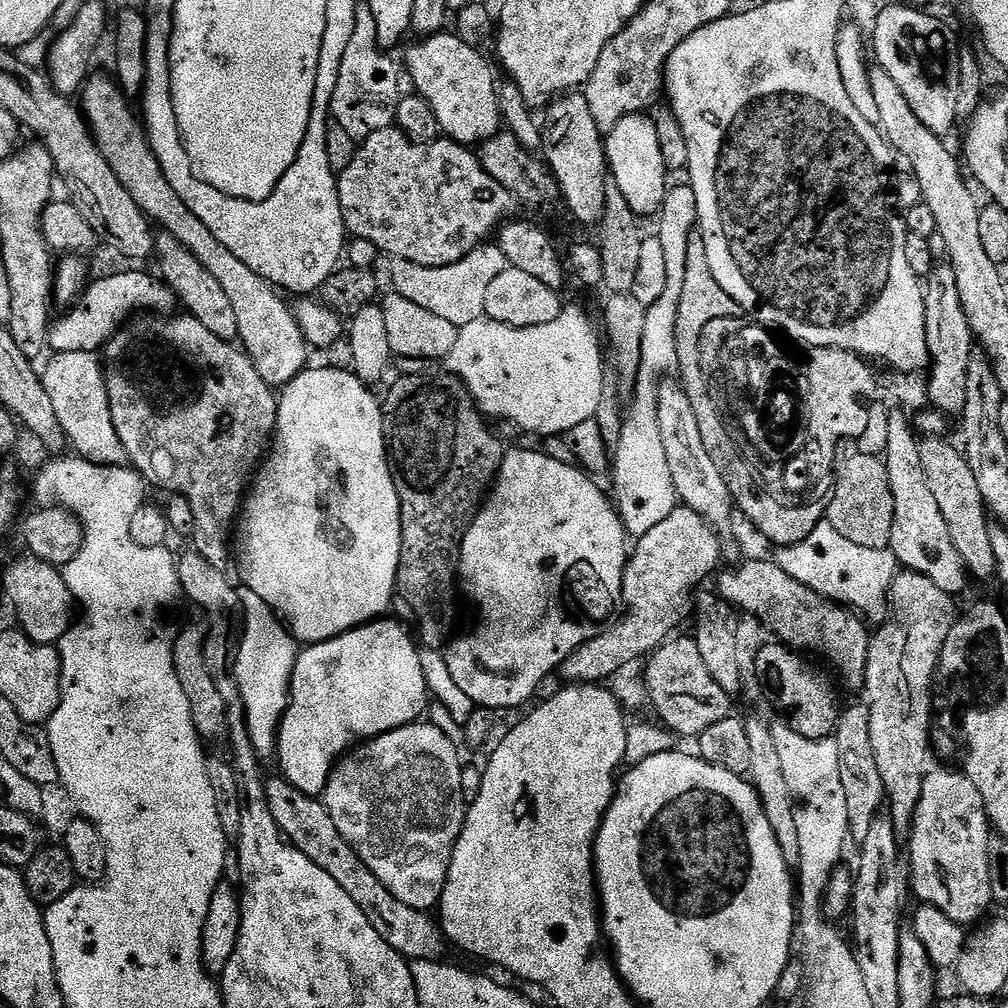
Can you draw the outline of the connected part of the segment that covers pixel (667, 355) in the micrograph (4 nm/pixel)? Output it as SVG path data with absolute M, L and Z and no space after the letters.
M683 182L684 184L676 184L667 189L664 193L664 206L658 213L660 219L660 256L664 259L664 289L660 292L660 297L653 304L647 305L648 313L646 314L646 326L642 329L642 354L640 355L640 366L634 373L636 379L636 393L632 396L632 417L628 416L624 421L622 430L620 431L620 441L614 445L614 455L610 460L610 481L616 487L616 496L614 495L614 507L620 513L620 521L624 523L624 531L629 537L639 538L650 534L650 530L654 530L654 526L658 526L658 522L670 518L670 514L678 507L678 497L674 490L674 478L670 478L670 466L666 462L666 449L662 447L662 430L658 430L658 390L660 389L660 381L665 379L669 374L677 371L676 363L678 362L678 346L674 338L674 326L678 322L678 302L682 298L682 282L686 282L686 246L690 242L690 234L697 227L698 221L698 198L694 198L694 190L691 183Z

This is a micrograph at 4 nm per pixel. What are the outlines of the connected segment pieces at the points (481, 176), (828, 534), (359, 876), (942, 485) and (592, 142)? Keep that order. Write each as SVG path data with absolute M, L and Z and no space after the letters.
M389 126L386 130L378 130L363 140L359 147L357 147L350 166L346 166L346 170L338 173L336 189L338 190L338 198L342 206L344 227L353 237L360 237L369 242L374 242L374 246L379 248L379 251L385 257L388 255L396 260L409 260L418 266L430 266L431 268L450 266L462 258L466 258L466 254L470 254L475 248L479 248L481 244L491 237L488 235L492 231L493 235L505 223L506 217L504 215L511 210L512 204L514 205L514 197L510 194L510 190L506 190L506 186L502 186L502 182L496 182L486 172L479 155L471 147L458 144L456 141L447 138L432 140L428 144L415 144L407 134L401 132L395 126Z
M822 522L810 530L810 538L789 548L777 547L775 552L775 564L810 590L863 614L873 625L879 626L887 620L888 591L898 571L898 561L891 547L858 546L838 534L834 526Z
M275 775L267 777L264 789L266 802L270 802L270 814L274 814L274 822L278 822L285 840L302 850L302 854L306 854L306 858L310 858L314 866L326 870L326 874L330 874L330 878L334 878L334 882L338 882L338 886L342 886L342 890L346 890L346 894L350 894L350 898L358 902L370 926L374 926L374 930L382 934L382 938L392 949L409 961L439 961L443 957L440 955L444 952L444 944L446 945L446 937L441 932L439 923L433 917L431 920L428 912L419 912L406 906L406 902L398 902L398 898L394 898L394 894L390 894L390 890L386 890L386 886L382 886L382 882L378 882L378 878L370 874L366 862L362 862L350 842L346 842L346 838L338 834L338 826L334 826L334 818L330 818L330 810L326 810L323 799L307 796L305 792L298 790L298 786L285 780L283 775Z
M929 436L920 440L920 457L922 458L922 474L926 474L926 486L938 501L938 510L942 510L942 518L946 518L946 526L950 526L950 538L954 542L954 550L962 554L964 567L973 577L988 580L996 576L996 564L993 547L987 533L990 513L984 507L982 490L978 490L977 479L967 464L967 458L959 447L956 448L948 438Z
M583 91L557 95L547 105L547 112L548 117L542 120L542 156L560 187L562 201L578 223L599 225L606 206L605 184L610 179L608 156L604 152L605 133L598 130L598 122L590 114L590 102Z

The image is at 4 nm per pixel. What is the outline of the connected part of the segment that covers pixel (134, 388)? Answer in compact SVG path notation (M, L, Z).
M136 314L131 317L116 333L112 339L105 343L102 349L102 363L104 365L104 381L110 398L110 414L114 418L114 428L118 430L118 438L122 438L122 446L128 455L128 464L135 468L149 485L157 484L160 488L169 488L169 493L180 493L190 504L194 514L194 530L190 537L191 547L210 566L221 570L227 569L230 564L230 541L234 536L234 525L242 511L246 493L276 435L276 405L277 393L272 385L267 384L258 374L252 359L243 347L237 346L233 341L218 338L218 334L210 334L198 318L187 314Z

